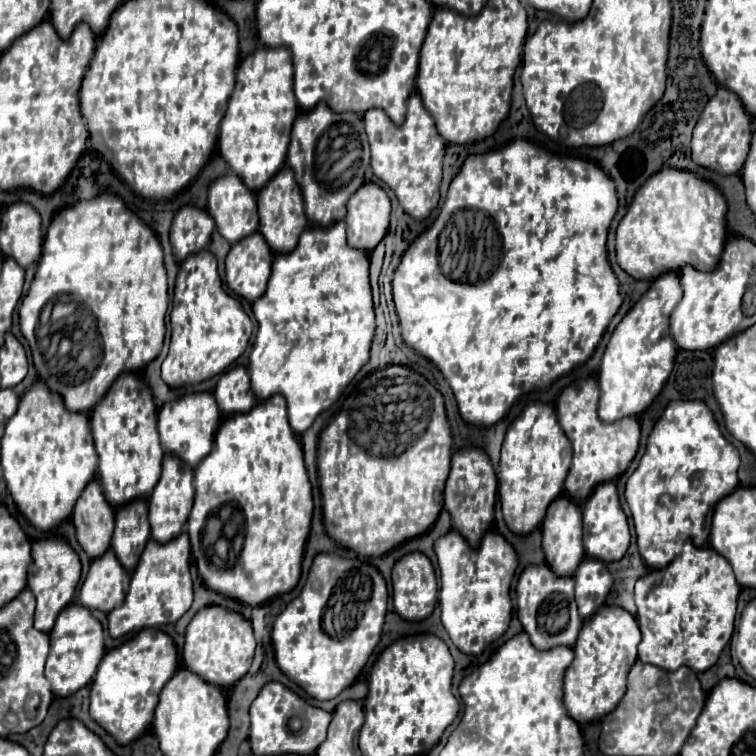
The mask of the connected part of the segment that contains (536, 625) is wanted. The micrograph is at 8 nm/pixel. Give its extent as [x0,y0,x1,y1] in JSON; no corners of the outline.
[516,564,582,650]

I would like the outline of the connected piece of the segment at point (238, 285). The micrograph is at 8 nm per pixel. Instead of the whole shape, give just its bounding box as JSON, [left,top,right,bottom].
[226,232,274,302]

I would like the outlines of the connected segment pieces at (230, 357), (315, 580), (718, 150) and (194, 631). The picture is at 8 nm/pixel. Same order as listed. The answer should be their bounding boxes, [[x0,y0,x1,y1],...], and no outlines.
[[162,248,252,386],[272,554,388,700],[692,86,752,174],[184,604,254,688]]

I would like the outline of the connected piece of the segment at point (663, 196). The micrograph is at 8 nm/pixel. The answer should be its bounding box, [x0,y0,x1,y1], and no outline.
[616,168,726,280]

